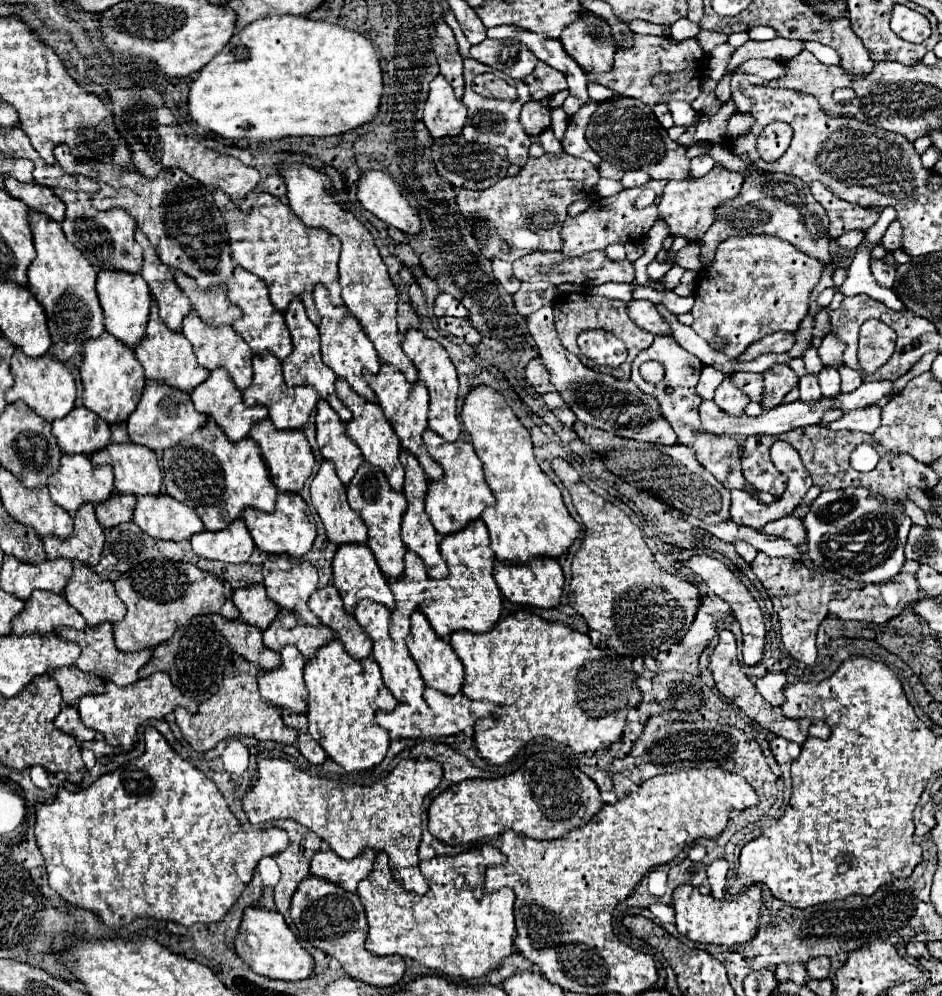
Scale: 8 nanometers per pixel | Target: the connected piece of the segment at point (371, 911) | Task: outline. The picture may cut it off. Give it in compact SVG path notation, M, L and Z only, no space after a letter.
M488 844L456 856L421 860L420 872L428 884L428 892L420 898L394 882L386 852L378 852L374 870L358 884L358 896L364 904L370 928L366 950L378 956L398 954L416 960L448 980L472 980L498 970L500 962L508 958L514 948L514 892L502 888L486 894L482 888L486 870L504 862L506 856Z

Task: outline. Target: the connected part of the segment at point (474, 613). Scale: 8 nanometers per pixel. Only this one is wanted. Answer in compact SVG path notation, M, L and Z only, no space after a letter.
M478 518L472 520L466 530L442 538L440 554L446 560L450 574L446 580L430 580L426 586L426 596L420 604L420 612L428 618L430 626L440 638L446 638L458 630L474 634L490 632L502 616L502 594L494 580L496 556L488 542L486 524Z

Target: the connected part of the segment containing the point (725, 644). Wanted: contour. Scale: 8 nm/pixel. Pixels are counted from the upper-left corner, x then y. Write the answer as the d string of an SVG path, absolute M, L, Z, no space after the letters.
M722 630L720 632L720 642L718 642L718 646L714 648L714 652L710 656L710 668L712 668L714 682L716 682L716 688L720 690L720 694L724 698L728 698L744 716L748 716L752 722L760 724L764 730L768 730L768 732L772 732L776 736L782 736L786 740L798 742L798 744L802 744L808 736L816 736L816 738L822 738L822 740L826 740L830 736L830 726L824 720L790 720L790 718L786 718L782 714L780 708L770 706L758 694L756 686L746 678L746 674L740 668L738 650L736 650L736 638L734 638L734 634L730 630Z

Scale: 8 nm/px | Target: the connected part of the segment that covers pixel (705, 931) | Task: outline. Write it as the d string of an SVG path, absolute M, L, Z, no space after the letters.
M678 886L672 896L672 904L676 910L676 928L682 936L694 940L694 942L706 942L706 944L740 944L748 942L758 932L758 920L760 920L760 906L762 906L762 890L760 886L750 886L746 892L740 894L738 900L716 900L710 894L700 894L694 886Z

